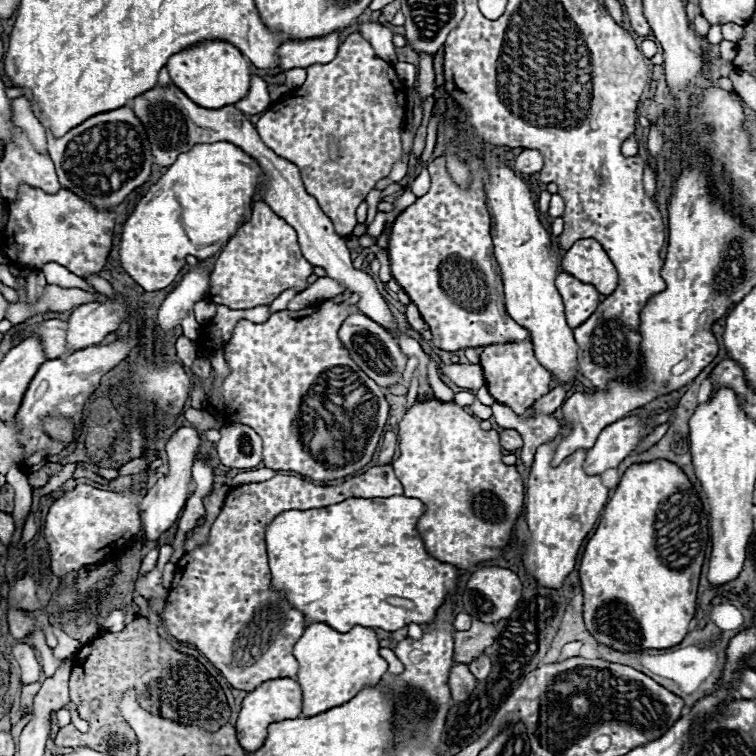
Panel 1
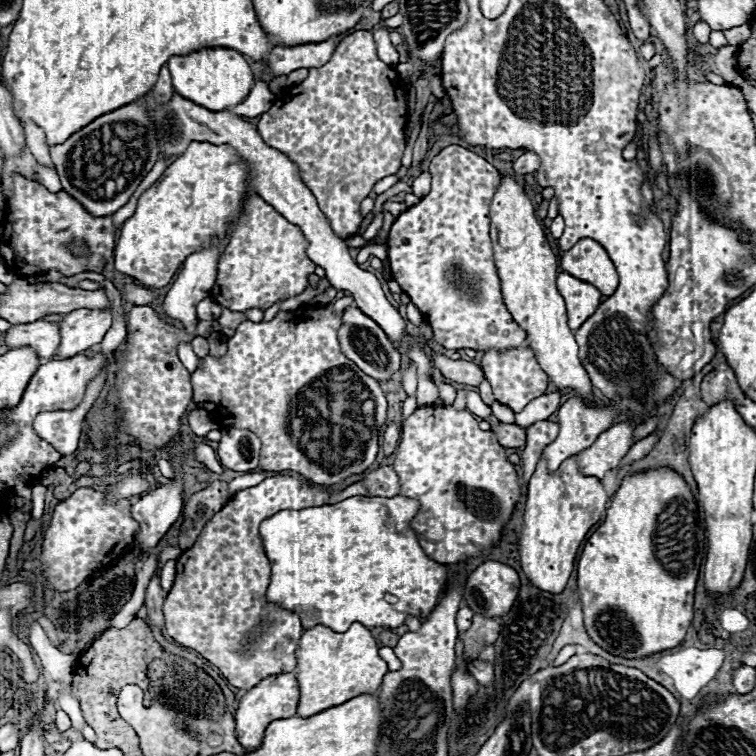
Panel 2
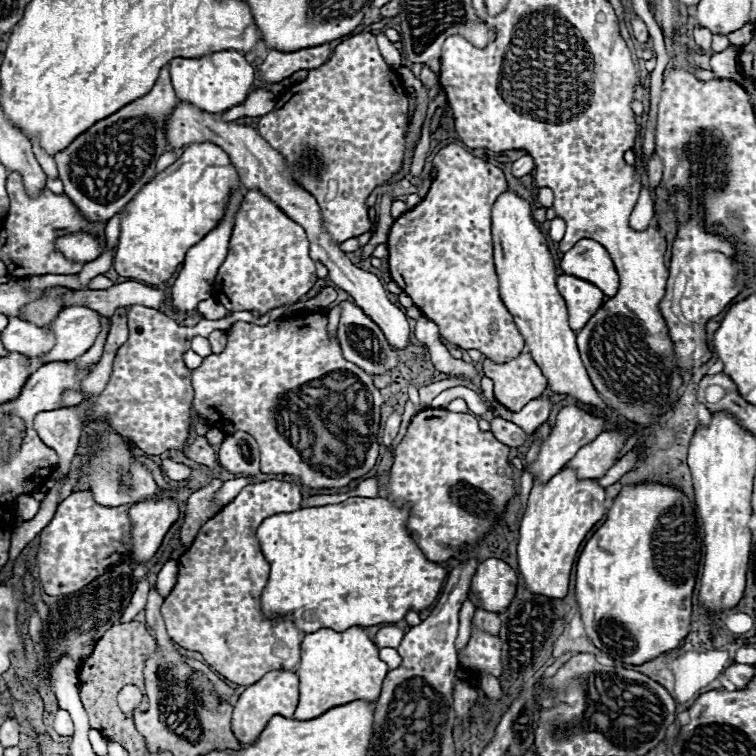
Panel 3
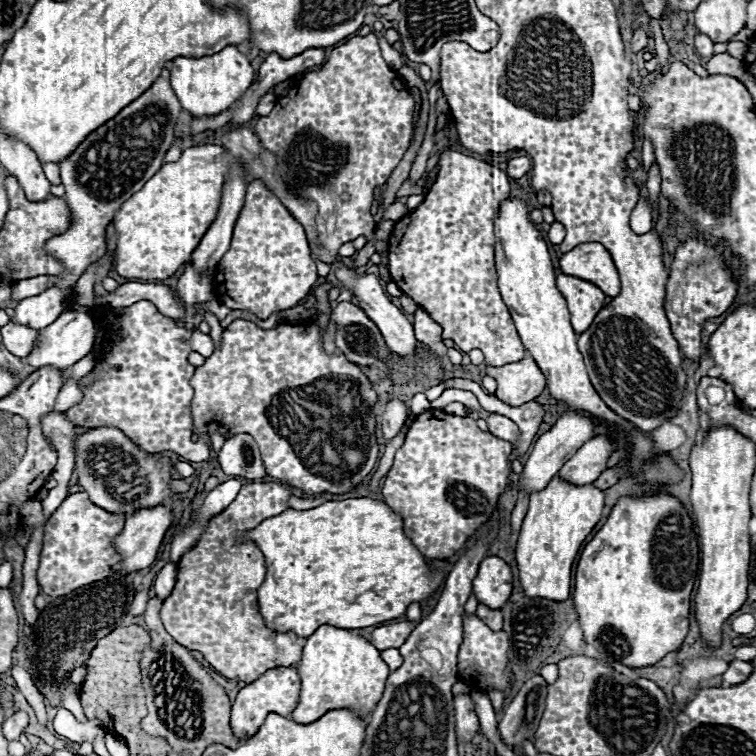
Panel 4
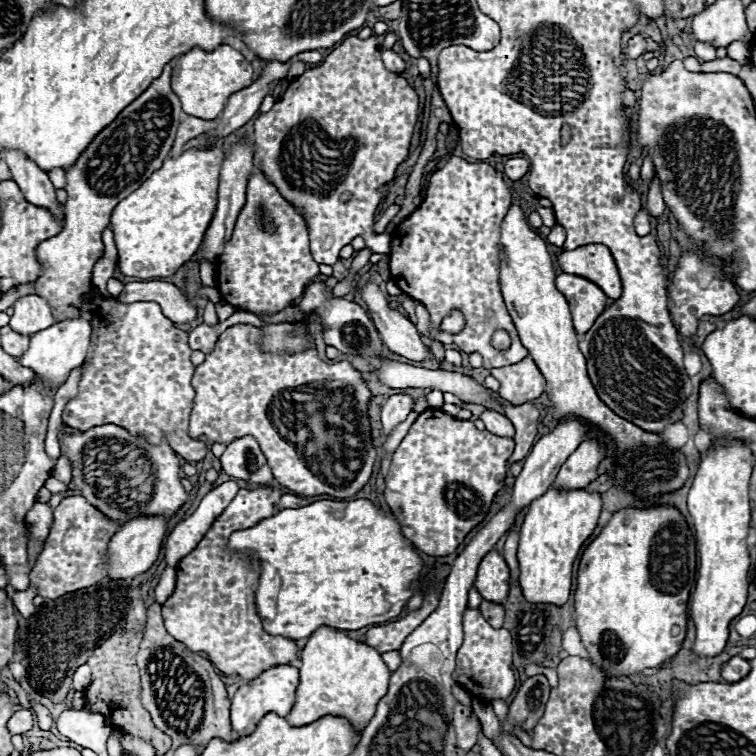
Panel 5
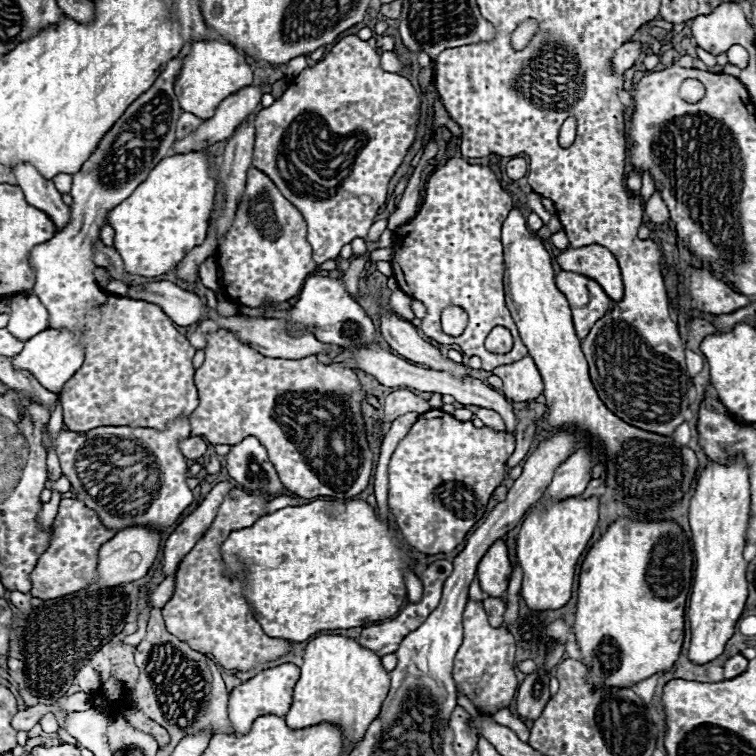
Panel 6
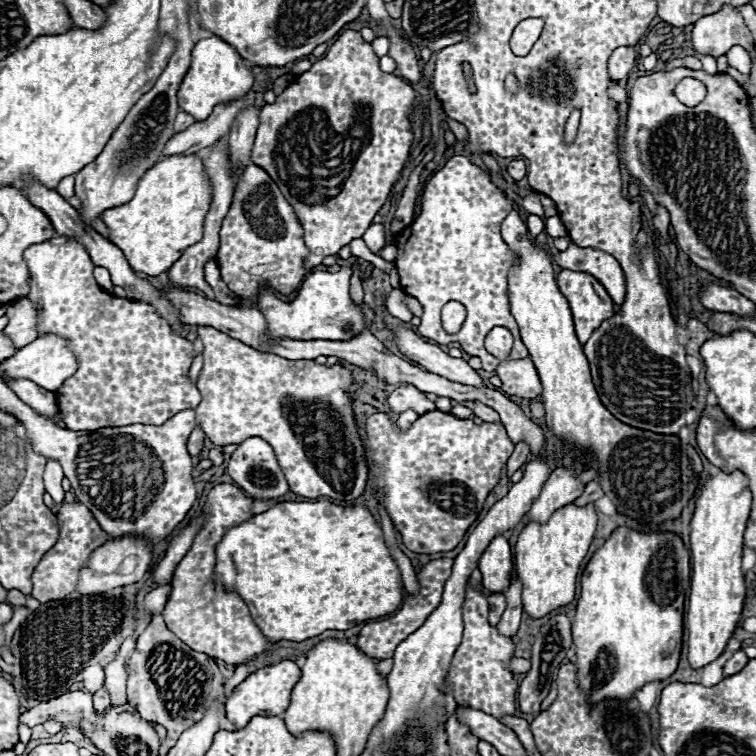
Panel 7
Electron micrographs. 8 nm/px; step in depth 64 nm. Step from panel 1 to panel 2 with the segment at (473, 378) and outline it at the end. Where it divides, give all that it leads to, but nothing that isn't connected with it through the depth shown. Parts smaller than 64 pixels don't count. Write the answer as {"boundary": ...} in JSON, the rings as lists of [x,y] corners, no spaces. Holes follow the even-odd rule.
{"boundary":[[[433,353],[434,366],[450,380],[468,384],[468,386],[478,386],[484,380],[484,372],[480,370],[478,364],[466,362],[466,360],[448,360],[444,354]]]}

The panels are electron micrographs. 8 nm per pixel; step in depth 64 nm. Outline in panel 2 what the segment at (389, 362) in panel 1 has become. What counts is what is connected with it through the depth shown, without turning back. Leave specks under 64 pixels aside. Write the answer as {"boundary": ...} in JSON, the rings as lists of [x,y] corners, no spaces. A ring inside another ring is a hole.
{"boundary":[[[348,306],[344,310],[342,326],[338,330],[338,340],[342,344],[342,352],[346,354],[346,358],[352,360],[358,368],[362,368],[362,372],[366,372],[368,376],[372,376],[376,380],[388,380],[400,370],[402,362],[400,362],[400,354],[394,348],[394,344],[388,340],[388,336],[382,332],[382,328],[378,328],[378,324],[374,324],[374,320],[370,320],[358,308]]]}

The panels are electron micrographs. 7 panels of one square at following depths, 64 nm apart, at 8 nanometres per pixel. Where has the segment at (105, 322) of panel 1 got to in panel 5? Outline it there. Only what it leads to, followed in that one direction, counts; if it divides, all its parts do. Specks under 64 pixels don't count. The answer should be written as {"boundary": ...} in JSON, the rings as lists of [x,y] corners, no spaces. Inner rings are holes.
{"boundary":[[[64,320],[58,324],[52,324],[50,328],[32,334],[30,338],[30,346],[28,350],[18,358],[18,362],[30,370],[34,370],[34,374],[38,374],[38,378],[48,384],[52,390],[58,390],[68,374],[82,366],[86,352],[90,346],[90,324],[86,320]]]}

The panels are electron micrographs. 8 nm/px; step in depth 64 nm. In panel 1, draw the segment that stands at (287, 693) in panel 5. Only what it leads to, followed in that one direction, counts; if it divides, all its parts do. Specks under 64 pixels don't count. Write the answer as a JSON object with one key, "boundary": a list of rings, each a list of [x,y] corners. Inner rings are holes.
{"boundary":[[[276,678],[276,680],[266,680],[258,688],[246,694],[242,700],[242,710],[236,720],[236,732],[242,748],[246,752],[256,752],[264,740],[266,740],[266,728],[272,722],[278,720],[288,720],[288,718],[298,718],[302,712],[302,692],[296,680],[292,678]]]}

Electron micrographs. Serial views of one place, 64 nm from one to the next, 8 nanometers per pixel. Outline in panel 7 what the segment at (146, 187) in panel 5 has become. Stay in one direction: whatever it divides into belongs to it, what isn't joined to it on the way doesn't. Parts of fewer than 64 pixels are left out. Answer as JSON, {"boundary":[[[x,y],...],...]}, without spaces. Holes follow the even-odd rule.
{"boundary":[[[170,156],[152,166],[136,184],[136,194],[130,202],[102,212],[108,228],[108,238],[130,262],[132,270],[148,276],[158,276],[182,256],[190,244],[202,238],[202,220],[210,206],[210,184],[202,172],[198,156]]]}

